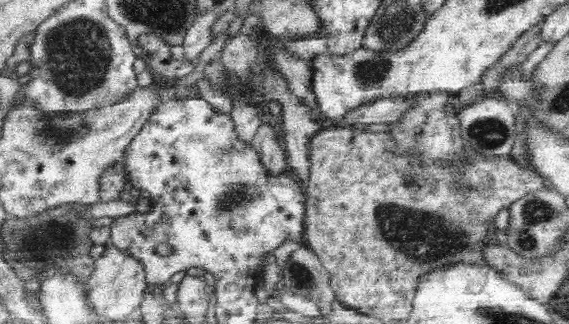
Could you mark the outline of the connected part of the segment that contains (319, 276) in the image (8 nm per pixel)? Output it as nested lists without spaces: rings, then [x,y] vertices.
[[[307,247],[293,251],[282,267],[285,287],[290,293],[316,304],[337,301],[330,285],[330,272],[318,261],[318,256]]]

